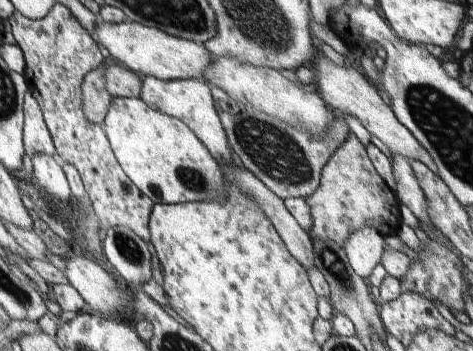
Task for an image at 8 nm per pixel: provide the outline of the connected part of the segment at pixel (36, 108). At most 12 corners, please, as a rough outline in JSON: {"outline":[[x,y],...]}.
{"outline":[[24,96],[24,151],[57,155],[42,107]]}

